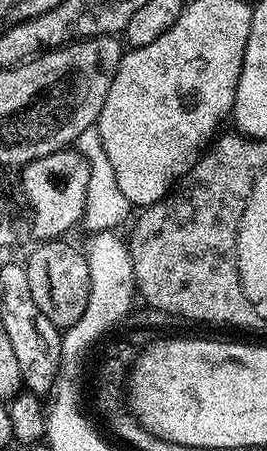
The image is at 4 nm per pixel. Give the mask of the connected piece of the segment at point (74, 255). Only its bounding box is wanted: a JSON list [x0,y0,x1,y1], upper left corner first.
[23,238,90,329]

